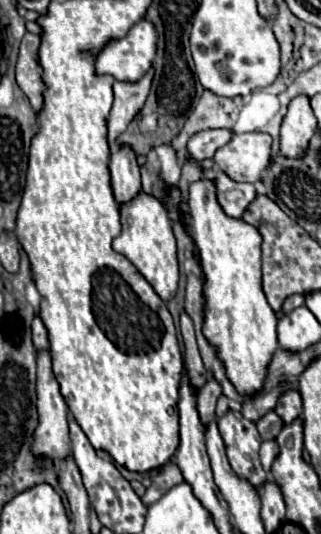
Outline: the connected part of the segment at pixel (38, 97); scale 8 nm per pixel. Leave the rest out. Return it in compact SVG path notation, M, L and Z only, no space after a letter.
M27 31L20 44L16 64L16 82L28 96L36 114L40 114L40 110L44 108L44 80L42 80L42 66L38 62L38 48L40 36Z

